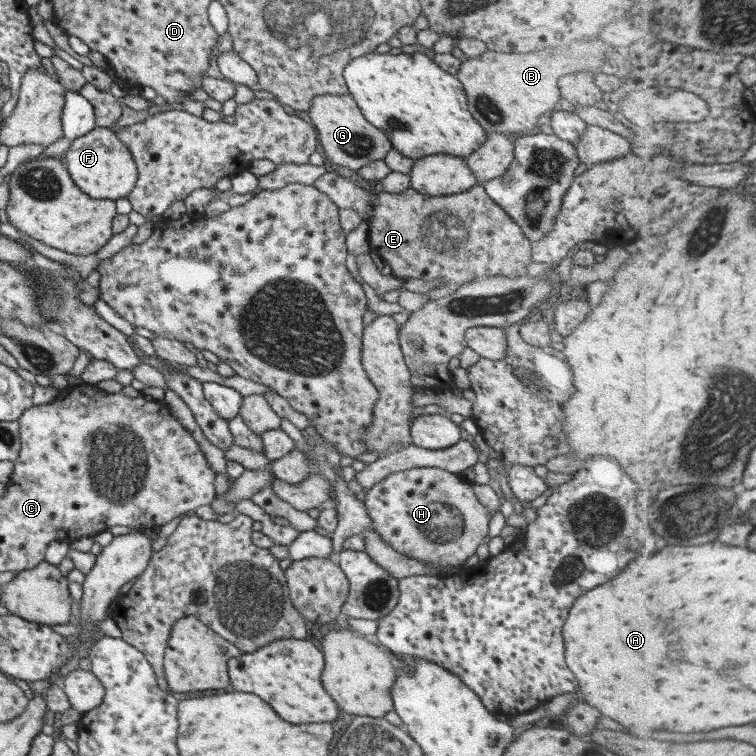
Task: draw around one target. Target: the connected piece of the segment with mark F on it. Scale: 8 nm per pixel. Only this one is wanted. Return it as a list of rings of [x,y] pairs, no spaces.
[[[94,127],[87,133],[71,141],[71,145],[62,156],[71,180],[89,198],[115,201],[117,198],[126,197],[138,177],[137,168],[128,148],[114,136],[113,129]]]

